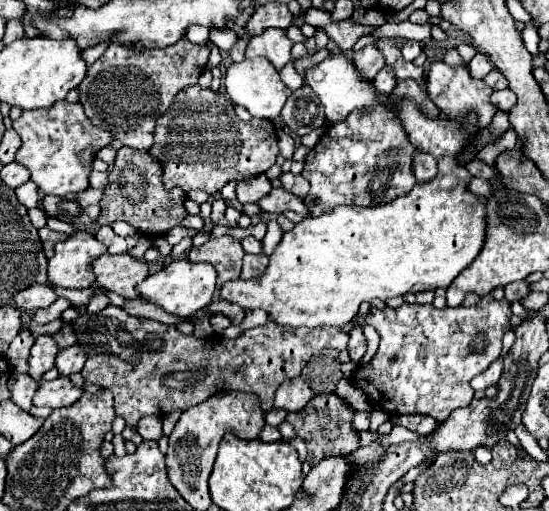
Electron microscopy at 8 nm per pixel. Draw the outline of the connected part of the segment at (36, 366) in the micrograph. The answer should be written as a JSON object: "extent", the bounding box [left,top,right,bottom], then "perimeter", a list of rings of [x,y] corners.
{"extent":[29,335,59,379],"perimeter":[[[39,335],[29,355],[29,367],[31,367],[29,375],[33,379],[39,379],[45,371],[53,367],[57,353],[59,349],[57,349],[57,341],[53,341],[53,335]]]}

